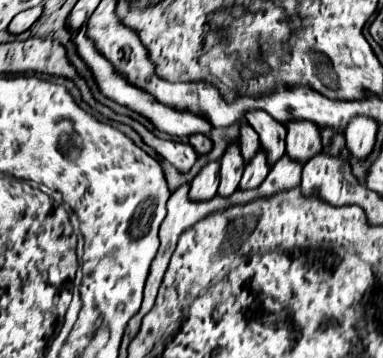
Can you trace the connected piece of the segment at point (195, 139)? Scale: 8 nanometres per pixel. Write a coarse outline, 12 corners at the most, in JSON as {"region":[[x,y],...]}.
{"region":[[192,134],[188,138],[198,154],[212,150],[206,134]]}

